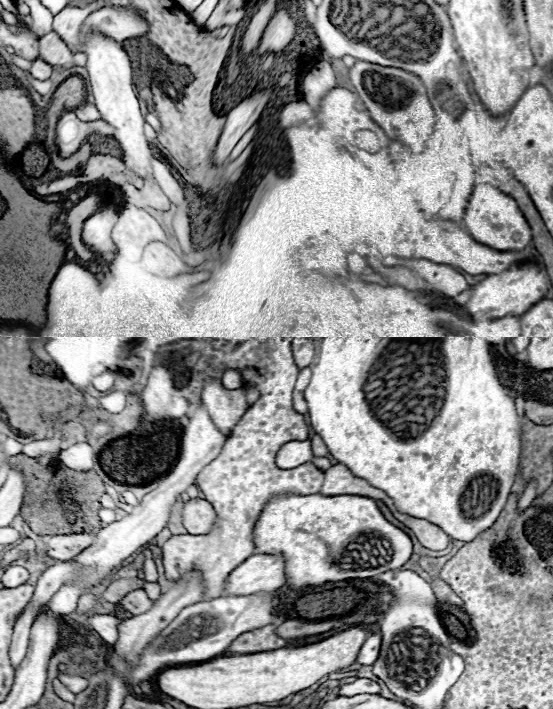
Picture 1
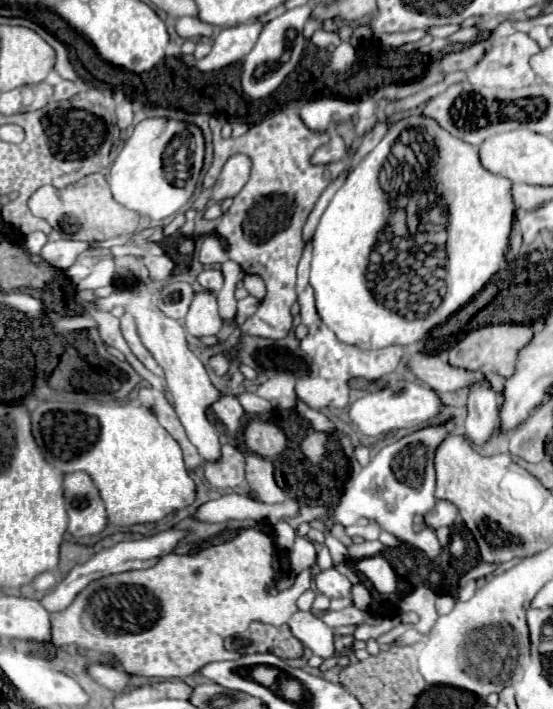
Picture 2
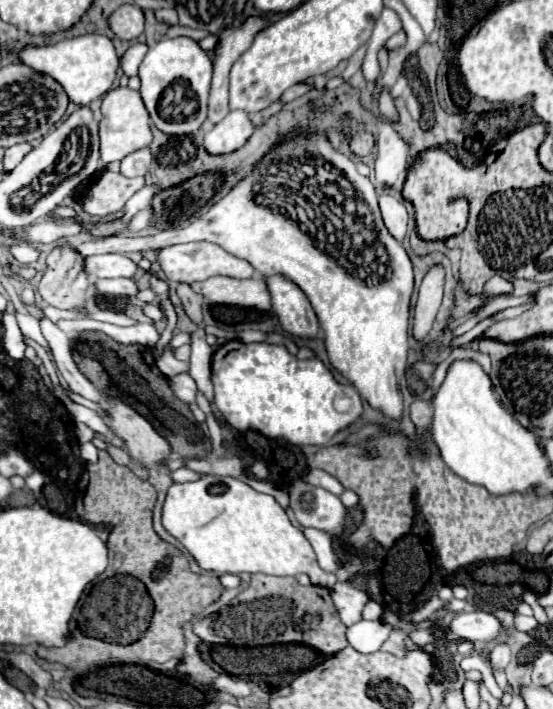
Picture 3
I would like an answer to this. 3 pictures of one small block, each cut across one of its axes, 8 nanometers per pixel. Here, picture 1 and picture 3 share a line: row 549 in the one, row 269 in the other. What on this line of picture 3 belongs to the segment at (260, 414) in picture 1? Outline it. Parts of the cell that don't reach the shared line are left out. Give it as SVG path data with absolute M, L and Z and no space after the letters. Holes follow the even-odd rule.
M188 242L188 244L168 246L158 252L158 258L160 258L160 268L164 270L166 278L174 282L194 284L194 282L202 282L210 276L220 276L220 274L230 276L230 278L240 278L240 280L254 276L254 268L246 260L228 254L226 250L222 250L220 246L212 242Z

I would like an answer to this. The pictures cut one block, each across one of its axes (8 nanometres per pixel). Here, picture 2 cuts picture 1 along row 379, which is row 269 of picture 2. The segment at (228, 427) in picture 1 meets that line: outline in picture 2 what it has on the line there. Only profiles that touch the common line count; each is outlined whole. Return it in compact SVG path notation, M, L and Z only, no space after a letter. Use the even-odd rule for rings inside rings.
M208 268L208 270L200 272L200 276L198 276L198 284L200 284L204 290L212 292L212 294L220 292L222 282L224 282L224 280L222 280L222 272L216 270L216 268Z

